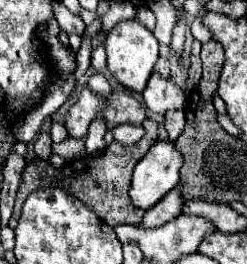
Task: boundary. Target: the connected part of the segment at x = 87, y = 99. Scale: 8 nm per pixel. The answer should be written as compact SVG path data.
M86 86L64 116L68 136L84 138L90 122L96 118L104 118L106 128L112 130L118 124L142 124L146 120L146 110L134 96L126 92L112 90L110 96L104 98Z

